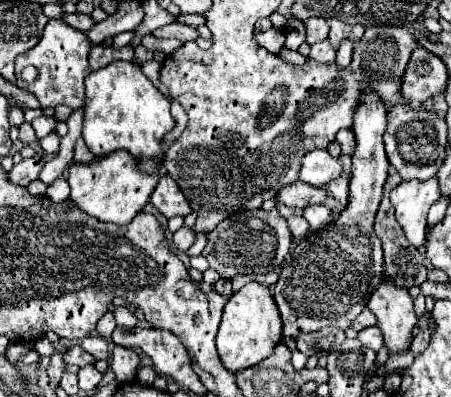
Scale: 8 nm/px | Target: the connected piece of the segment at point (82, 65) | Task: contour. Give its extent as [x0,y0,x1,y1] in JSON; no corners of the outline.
[16,19,94,109]

